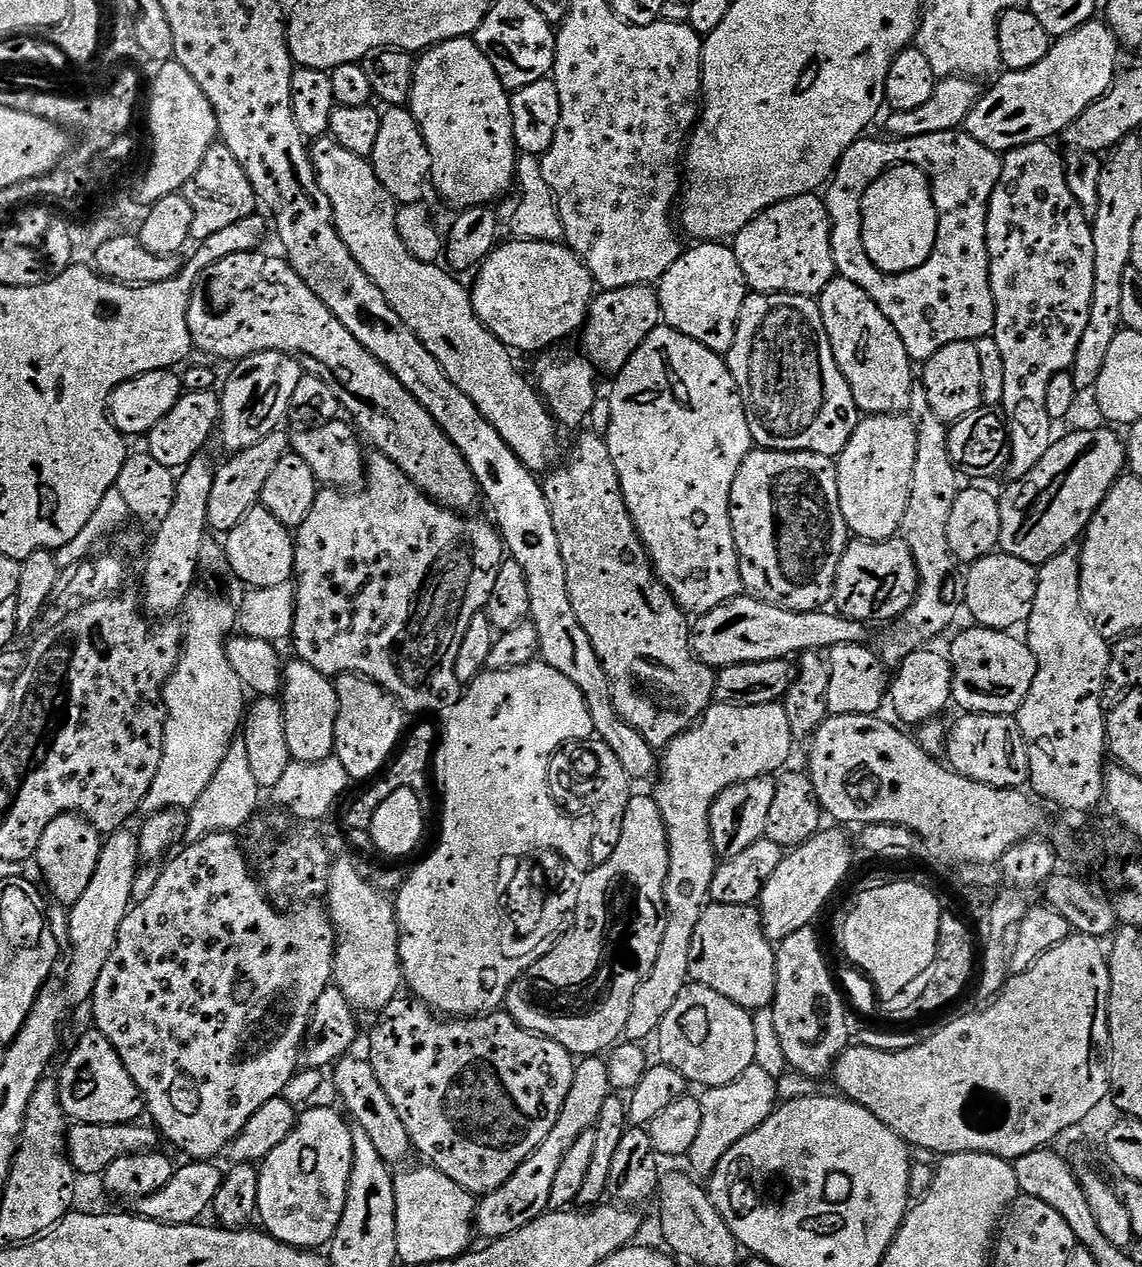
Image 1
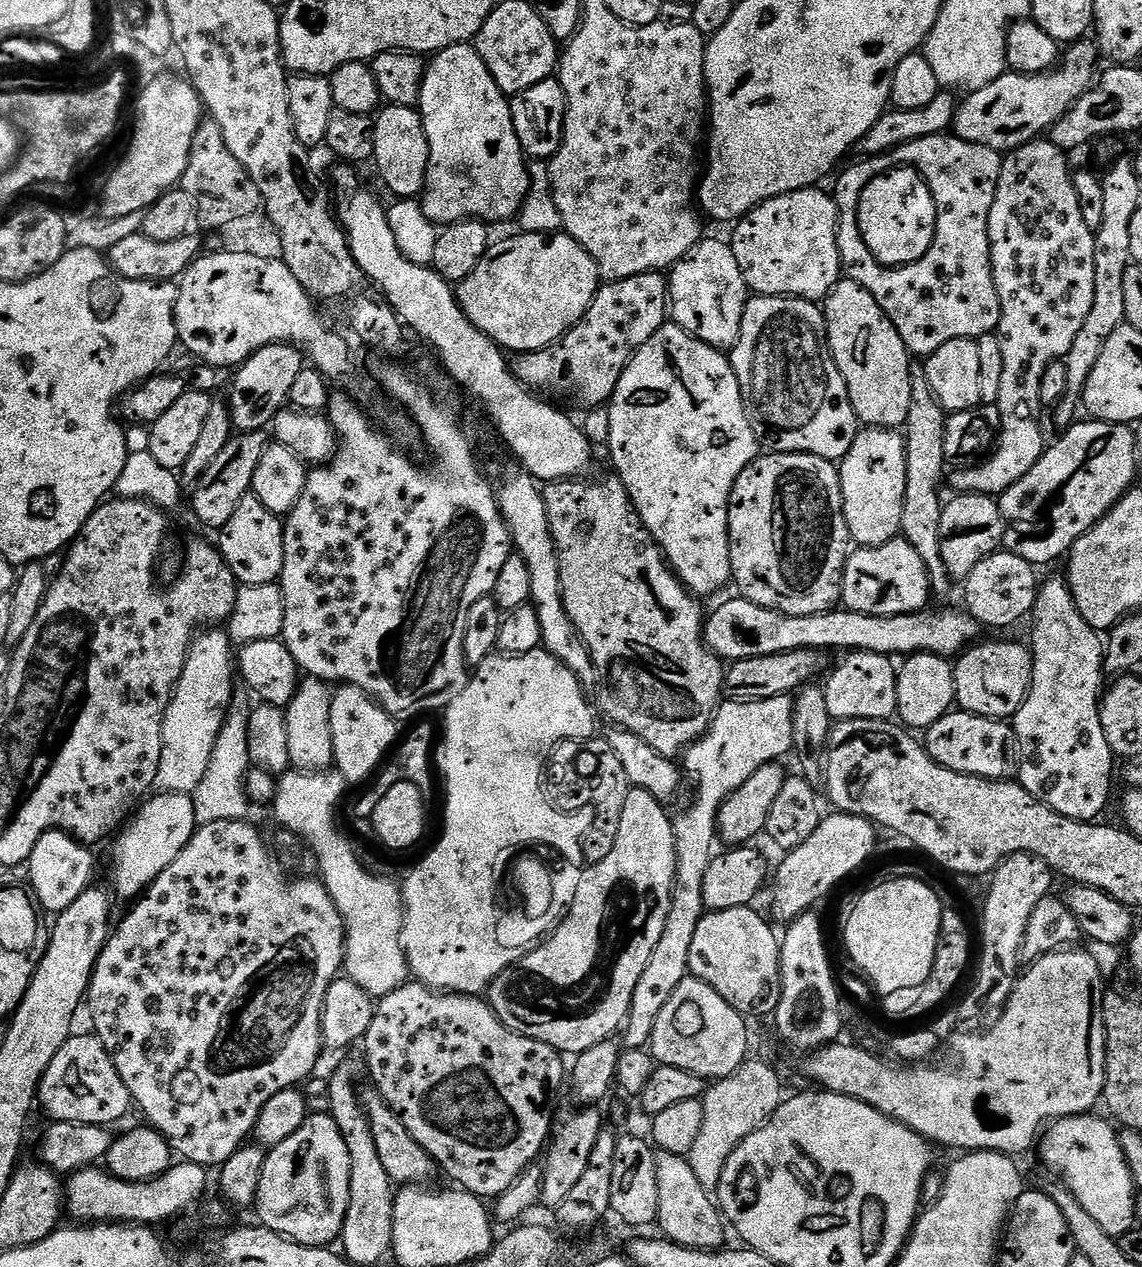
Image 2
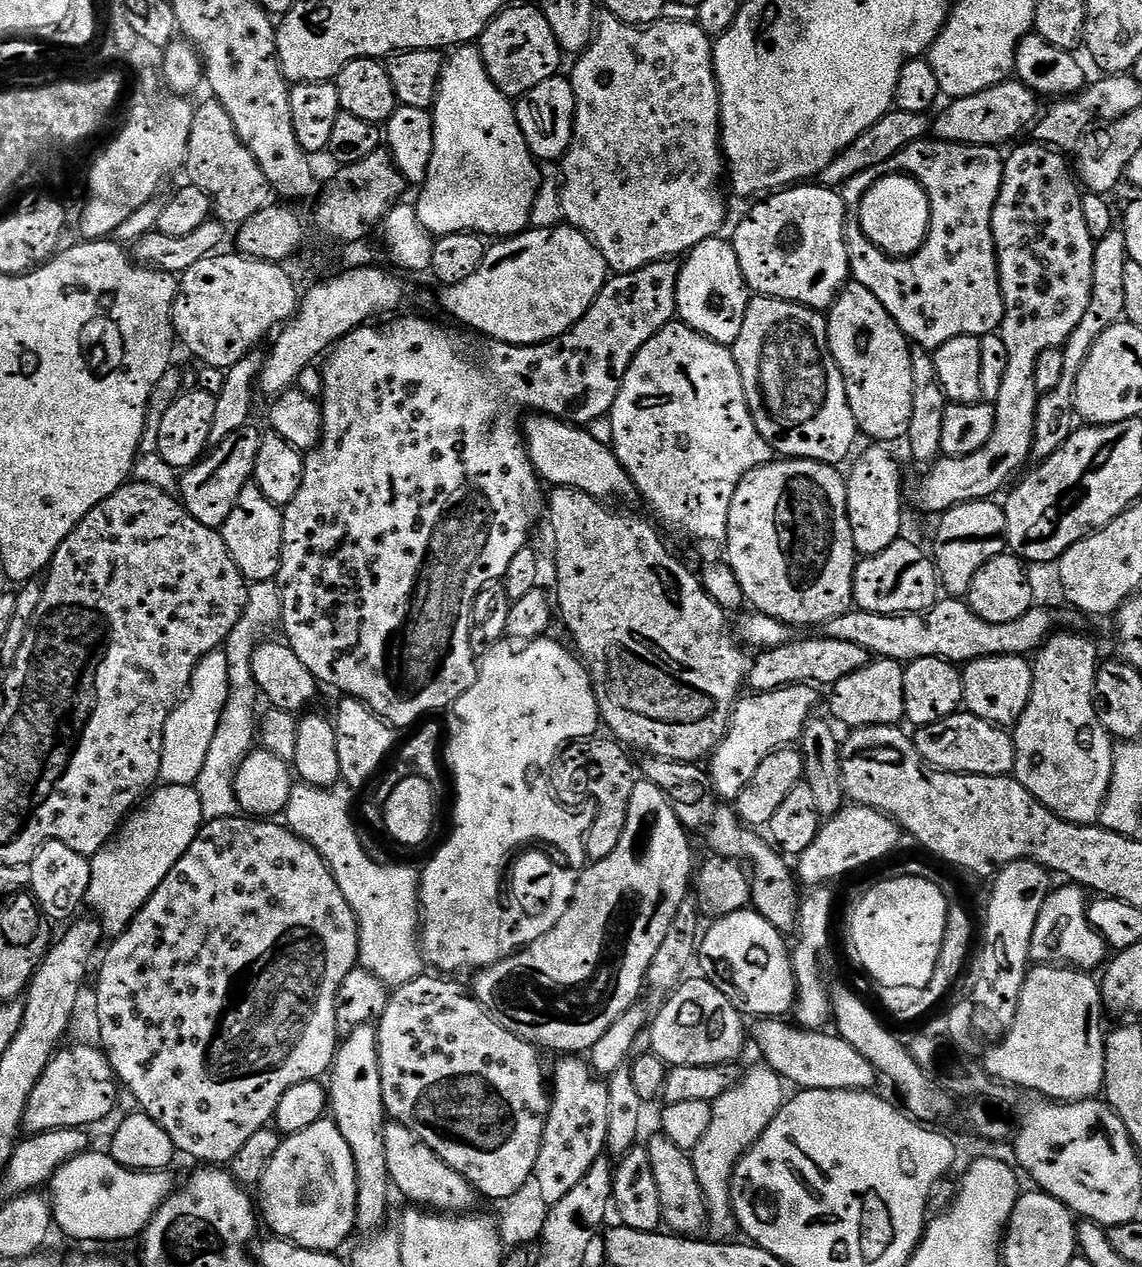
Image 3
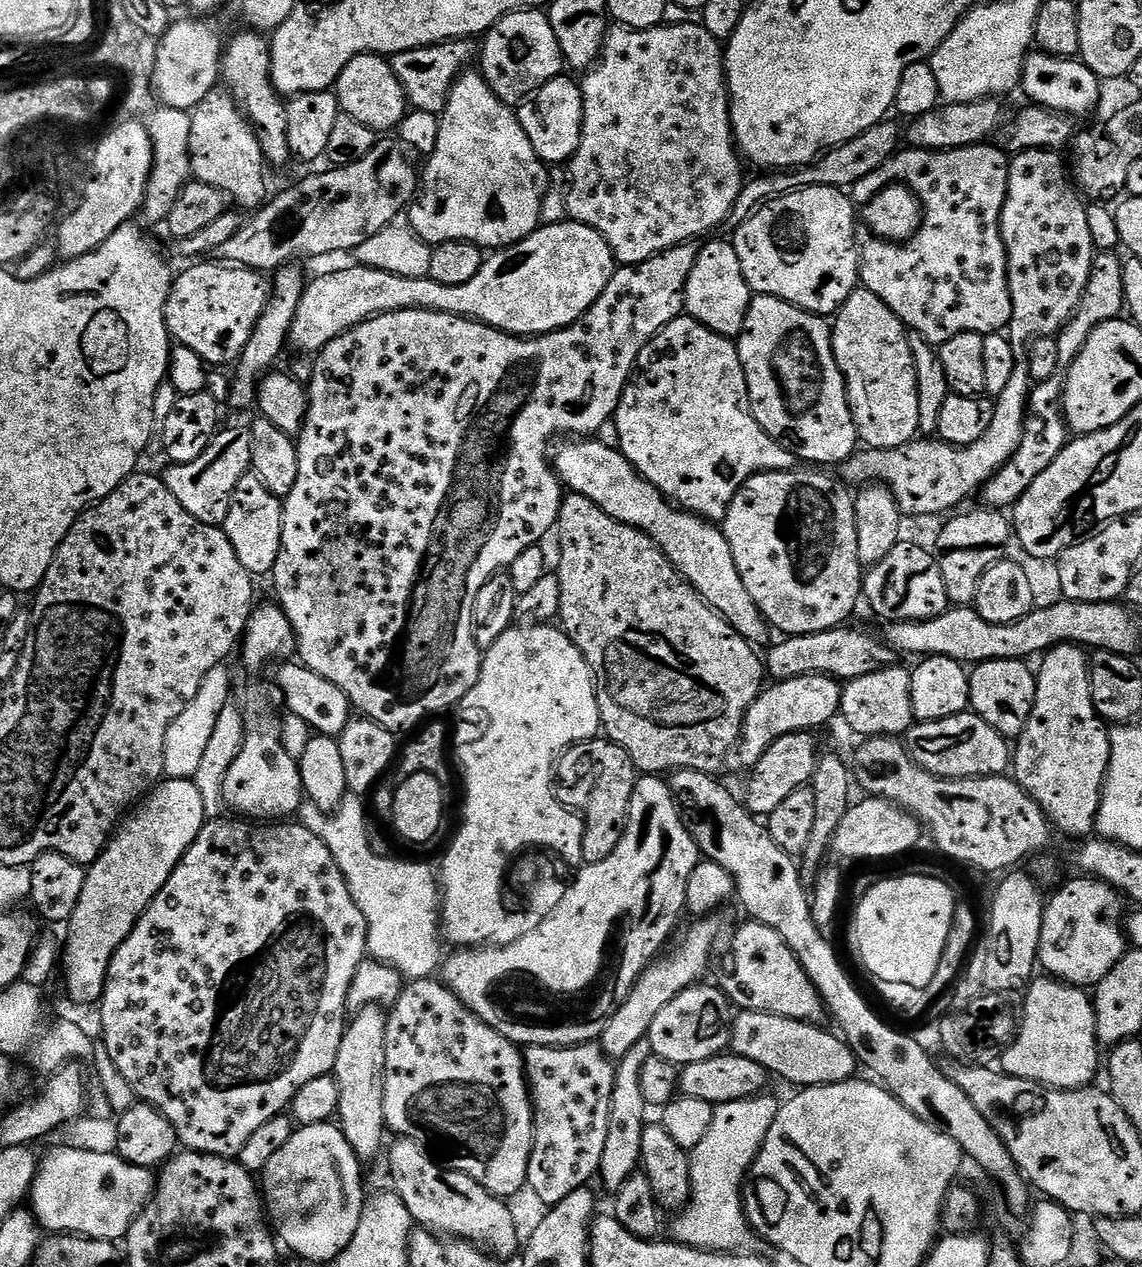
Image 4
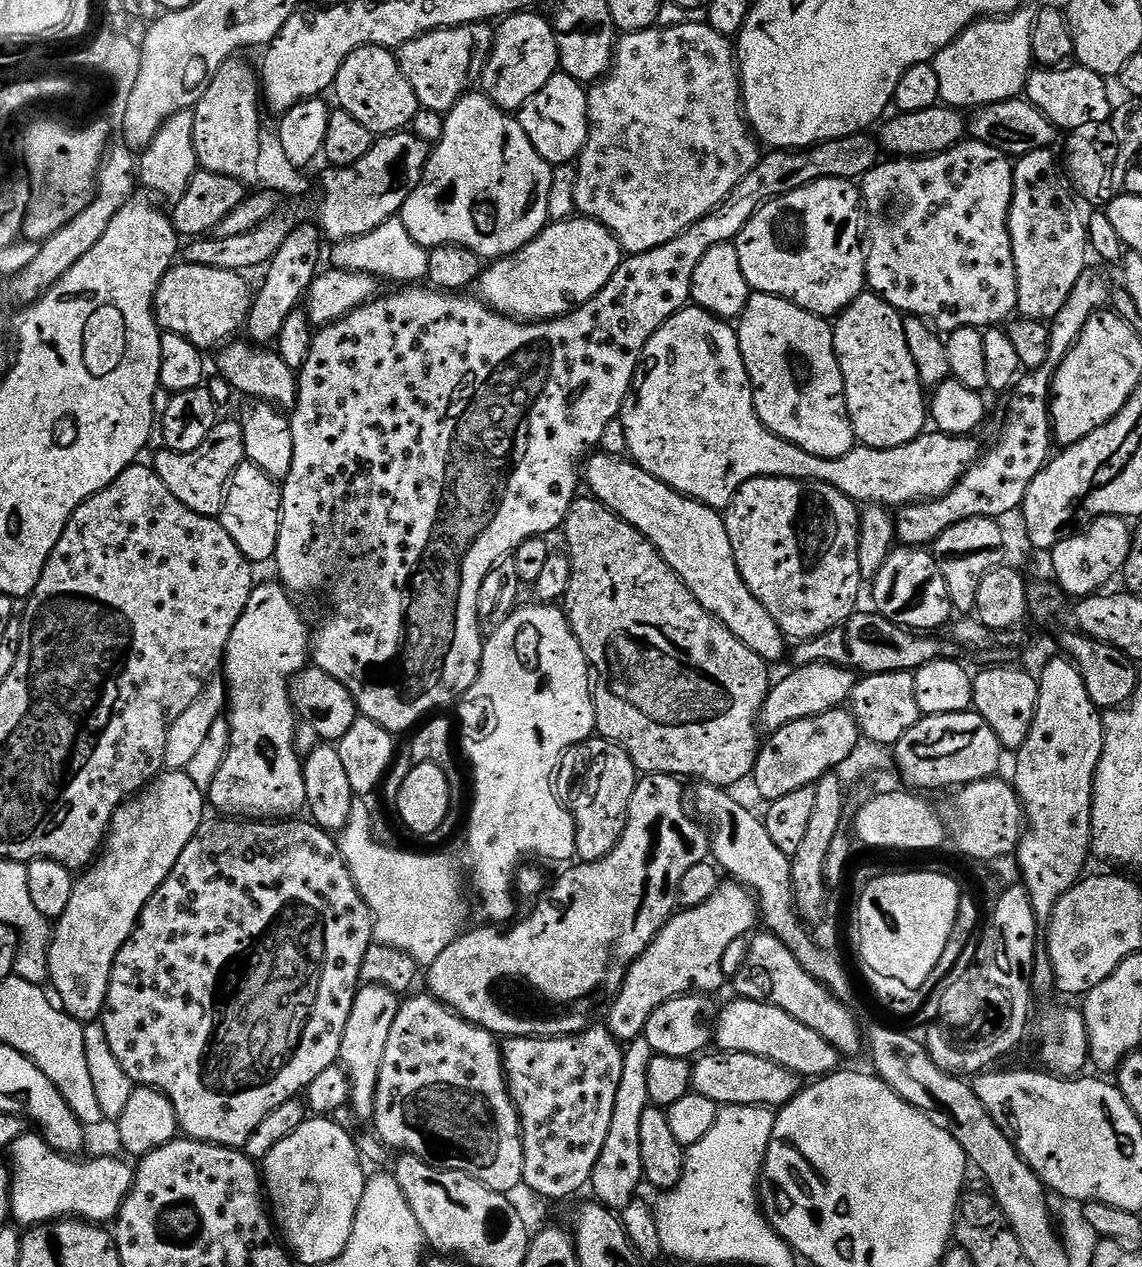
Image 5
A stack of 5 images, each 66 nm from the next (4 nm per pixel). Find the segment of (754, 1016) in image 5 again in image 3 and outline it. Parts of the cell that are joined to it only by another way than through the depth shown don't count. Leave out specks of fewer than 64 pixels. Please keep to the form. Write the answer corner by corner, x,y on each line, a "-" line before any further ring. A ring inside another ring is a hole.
764,1018
759,1021
756,1028
756,1048
764,1055
763,1063
773,1068
779,1074
781,1080
789,1085
797,1084
795,1087
800,1090
813,1088
814,1090
850,1090
851,1092
862,1092
875,1089
878,1081
878,1073
850,1042
846,1042
840,1035
831,1034
824,1030
805,1030
795,1023
789,1024
780,1018

